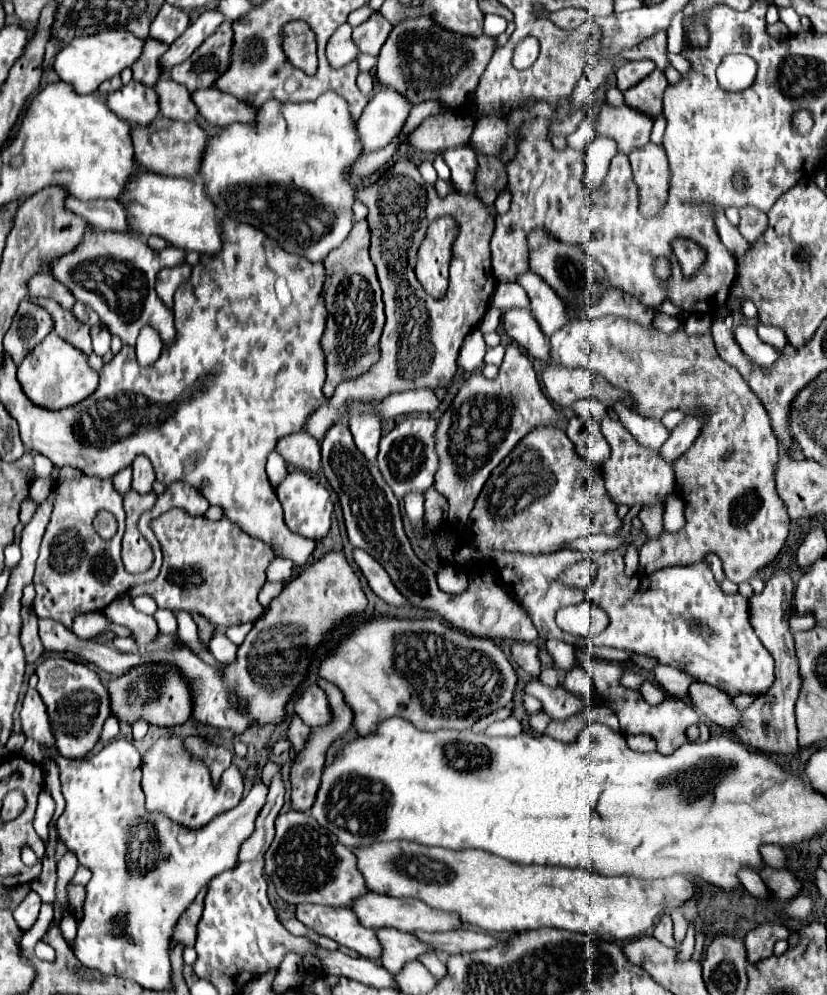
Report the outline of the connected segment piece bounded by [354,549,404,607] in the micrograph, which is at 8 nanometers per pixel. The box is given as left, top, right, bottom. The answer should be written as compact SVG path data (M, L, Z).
M354 549L354 563L360 567L362 575L366 577L370 589L374 591L376 597L380 597L384 603L388 603L390 607L400 607L404 605L404 597L400 595L400 591L392 585L388 573L382 569L380 563L376 563L368 553L364 553L362 549Z

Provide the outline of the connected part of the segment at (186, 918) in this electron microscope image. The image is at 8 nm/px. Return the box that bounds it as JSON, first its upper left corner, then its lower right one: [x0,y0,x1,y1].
[174,887,208,947]

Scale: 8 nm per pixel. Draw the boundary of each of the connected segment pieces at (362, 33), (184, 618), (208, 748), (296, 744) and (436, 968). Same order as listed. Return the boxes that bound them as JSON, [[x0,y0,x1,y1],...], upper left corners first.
[[352,15,392,57],[176,611,216,665],[183,735,232,785],[288,716,310,753],[420,953,446,979]]

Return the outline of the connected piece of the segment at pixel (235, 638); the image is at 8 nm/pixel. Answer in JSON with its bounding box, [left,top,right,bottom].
[224,623,252,645]

